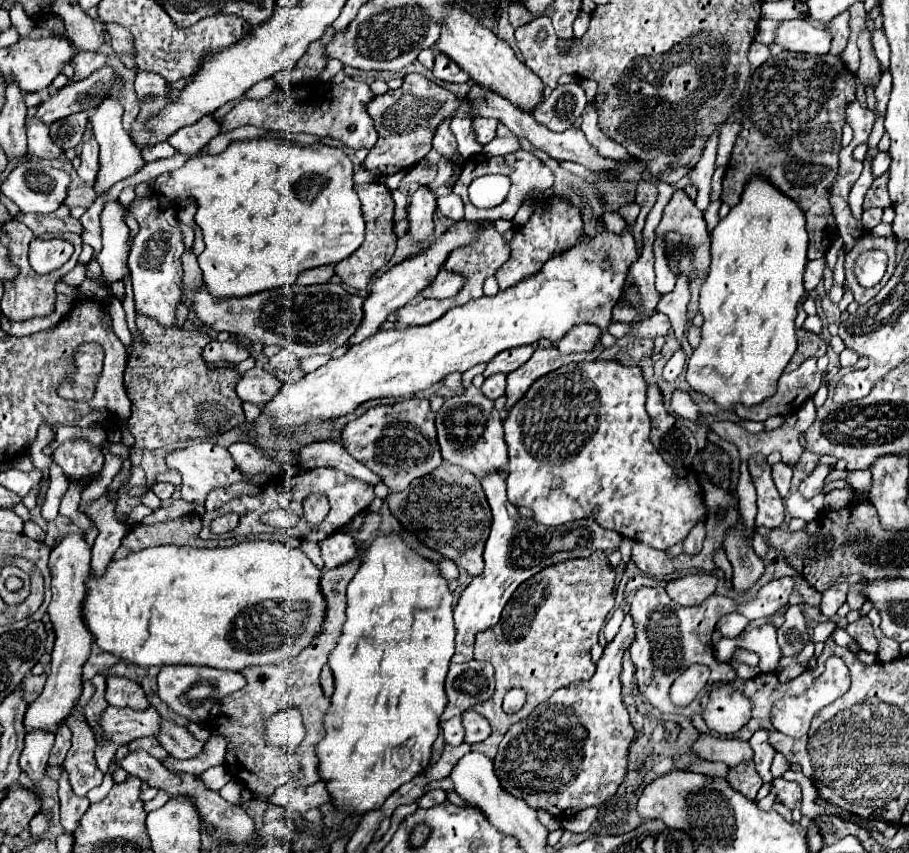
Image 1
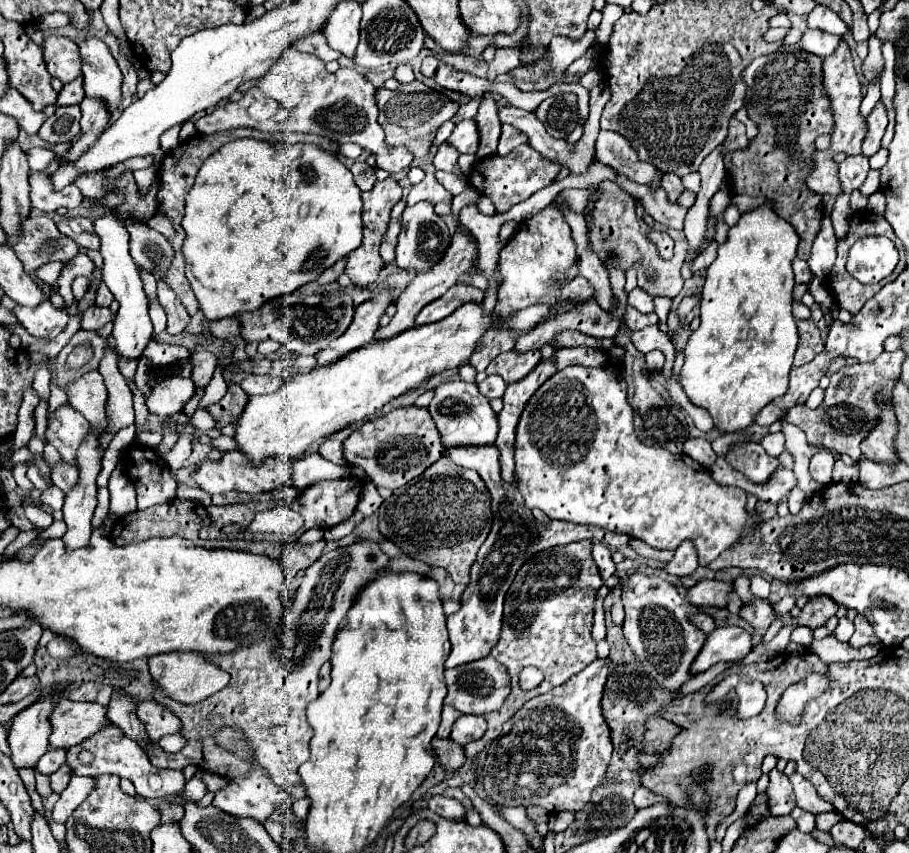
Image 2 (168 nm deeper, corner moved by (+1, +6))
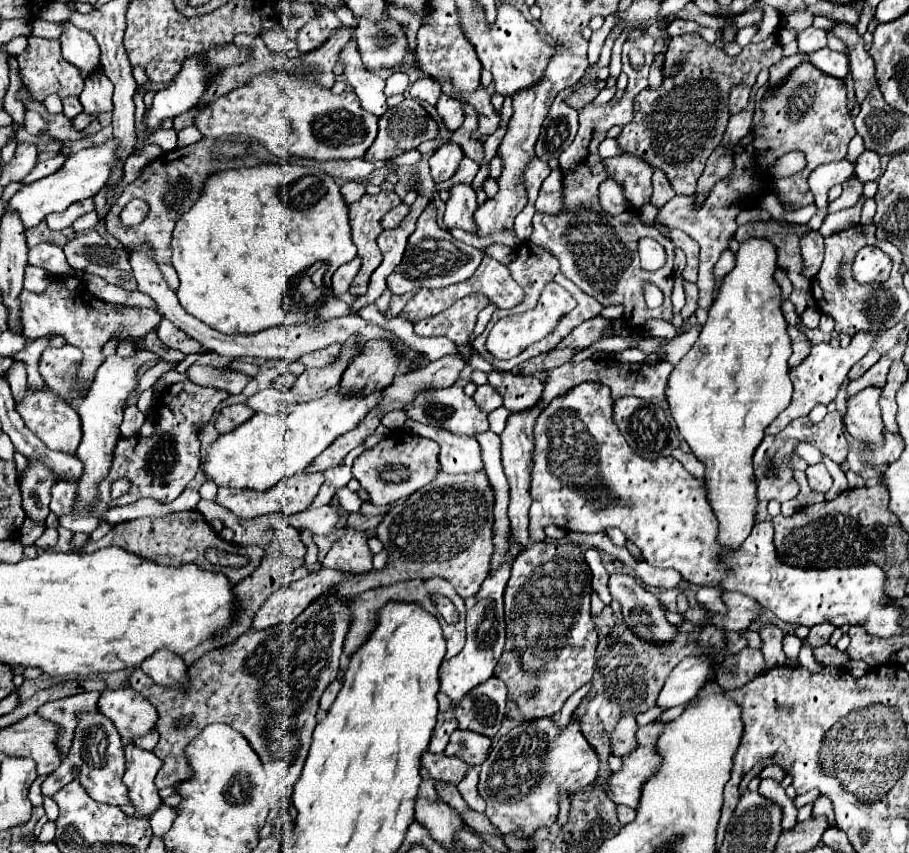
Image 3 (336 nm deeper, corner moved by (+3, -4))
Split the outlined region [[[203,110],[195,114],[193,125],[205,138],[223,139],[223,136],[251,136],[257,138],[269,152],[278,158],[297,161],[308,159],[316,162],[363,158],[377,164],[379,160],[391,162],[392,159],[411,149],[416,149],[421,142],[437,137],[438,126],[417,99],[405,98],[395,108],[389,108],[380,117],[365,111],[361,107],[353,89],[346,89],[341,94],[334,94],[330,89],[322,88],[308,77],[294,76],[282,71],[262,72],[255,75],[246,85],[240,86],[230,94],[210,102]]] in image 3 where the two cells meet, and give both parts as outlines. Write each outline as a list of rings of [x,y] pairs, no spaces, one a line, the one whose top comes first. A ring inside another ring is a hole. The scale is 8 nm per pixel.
[[[267,71],[255,75],[246,85],[208,105],[195,114],[192,125],[203,137],[223,139],[223,136],[251,136],[257,138],[274,156],[293,158],[295,161],[308,159],[325,162],[363,158],[378,133],[378,117],[361,107],[353,89],[348,88],[341,94],[334,94],[330,89],[322,88],[308,77],[294,76],[282,71]]]
[[[405,98],[395,108],[389,108],[378,117],[378,133],[375,141],[369,146],[363,160],[369,163],[377,164],[379,160],[391,162],[392,159],[411,149],[416,149],[421,142],[433,140],[437,137],[438,126],[436,122],[429,116],[423,106],[419,105],[417,99]]]

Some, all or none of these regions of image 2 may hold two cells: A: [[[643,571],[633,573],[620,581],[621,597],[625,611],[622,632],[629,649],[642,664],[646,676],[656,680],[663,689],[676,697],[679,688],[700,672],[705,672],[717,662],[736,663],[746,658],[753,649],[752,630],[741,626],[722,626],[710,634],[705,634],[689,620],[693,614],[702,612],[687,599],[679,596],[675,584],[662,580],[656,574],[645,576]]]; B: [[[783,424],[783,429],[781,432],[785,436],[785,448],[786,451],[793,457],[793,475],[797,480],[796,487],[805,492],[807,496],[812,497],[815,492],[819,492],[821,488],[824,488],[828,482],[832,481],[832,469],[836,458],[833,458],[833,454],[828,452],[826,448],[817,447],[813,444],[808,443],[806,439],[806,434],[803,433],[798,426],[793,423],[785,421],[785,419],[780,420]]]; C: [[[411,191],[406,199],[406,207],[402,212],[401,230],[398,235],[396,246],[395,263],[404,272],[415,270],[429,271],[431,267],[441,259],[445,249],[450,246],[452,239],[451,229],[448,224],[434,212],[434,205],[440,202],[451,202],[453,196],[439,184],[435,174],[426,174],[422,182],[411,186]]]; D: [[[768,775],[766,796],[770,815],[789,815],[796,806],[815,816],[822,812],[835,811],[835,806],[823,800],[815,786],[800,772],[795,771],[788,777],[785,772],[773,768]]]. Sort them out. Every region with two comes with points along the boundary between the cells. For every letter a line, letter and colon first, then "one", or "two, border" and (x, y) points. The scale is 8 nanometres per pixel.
A: two, border (707, 636), (690, 666), (690, 670), (694, 674)
B: two, border (822, 449), (818, 450), (810, 458), (807, 468), (810, 477), (824, 486)
C: two, border (433, 205), (429, 201), (422, 200), (406, 207)
D: two, border (788, 777), (792, 785), (796, 805)

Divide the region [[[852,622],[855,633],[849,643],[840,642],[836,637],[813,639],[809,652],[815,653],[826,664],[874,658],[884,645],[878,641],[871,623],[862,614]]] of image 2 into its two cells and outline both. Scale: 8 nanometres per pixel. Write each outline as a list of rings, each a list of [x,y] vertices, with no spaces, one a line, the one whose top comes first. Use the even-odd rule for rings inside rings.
[[[858,614],[852,622],[855,626],[855,633],[849,640],[849,644],[852,648],[860,648],[865,645],[878,644],[877,635],[875,634],[871,623],[869,623],[869,620],[865,619],[865,616]]]
[[[826,637],[813,639],[809,652],[815,653],[815,655],[819,656],[821,661],[826,664],[847,663],[857,659],[874,658],[881,650],[882,646],[884,646],[882,642],[878,641],[878,644],[852,648],[849,643],[840,642],[836,637]]]

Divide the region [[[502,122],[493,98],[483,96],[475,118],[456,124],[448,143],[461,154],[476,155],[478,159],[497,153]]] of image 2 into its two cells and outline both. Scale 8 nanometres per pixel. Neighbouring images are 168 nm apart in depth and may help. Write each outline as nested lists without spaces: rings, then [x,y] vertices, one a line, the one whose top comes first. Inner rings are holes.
[[[483,96],[475,116],[478,126],[478,150],[476,158],[484,159],[497,153],[499,137],[502,134],[502,122],[493,98]]]
[[[474,118],[463,120],[456,124],[448,138],[448,143],[457,148],[461,154],[477,155],[478,126]]]

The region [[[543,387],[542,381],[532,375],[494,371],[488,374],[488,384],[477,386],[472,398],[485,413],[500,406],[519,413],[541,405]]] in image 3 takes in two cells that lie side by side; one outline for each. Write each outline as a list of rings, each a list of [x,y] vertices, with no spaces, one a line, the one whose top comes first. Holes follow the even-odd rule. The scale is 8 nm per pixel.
[[[494,371],[488,374],[488,383],[500,394],[503,406],[510,413],[541,405],[544,384],[532,375]]]
[[[489,383],[477,386],[477,390],[472,398],[475,400],[474,402],[478,408],[485,413],[493,412],[493,410],[503,406],[500,394]]]

